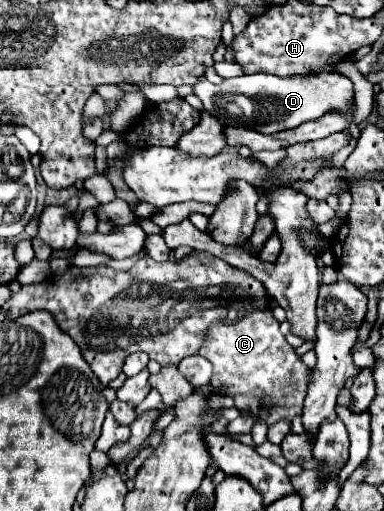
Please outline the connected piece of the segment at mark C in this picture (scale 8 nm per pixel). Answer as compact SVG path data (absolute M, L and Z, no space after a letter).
M270 307L250 309L234 323L212 323L198 355L214 365L210 379L214 393L232 397L240 415L266 421L268 425L302 417L302 403L314 369L288 345Z

